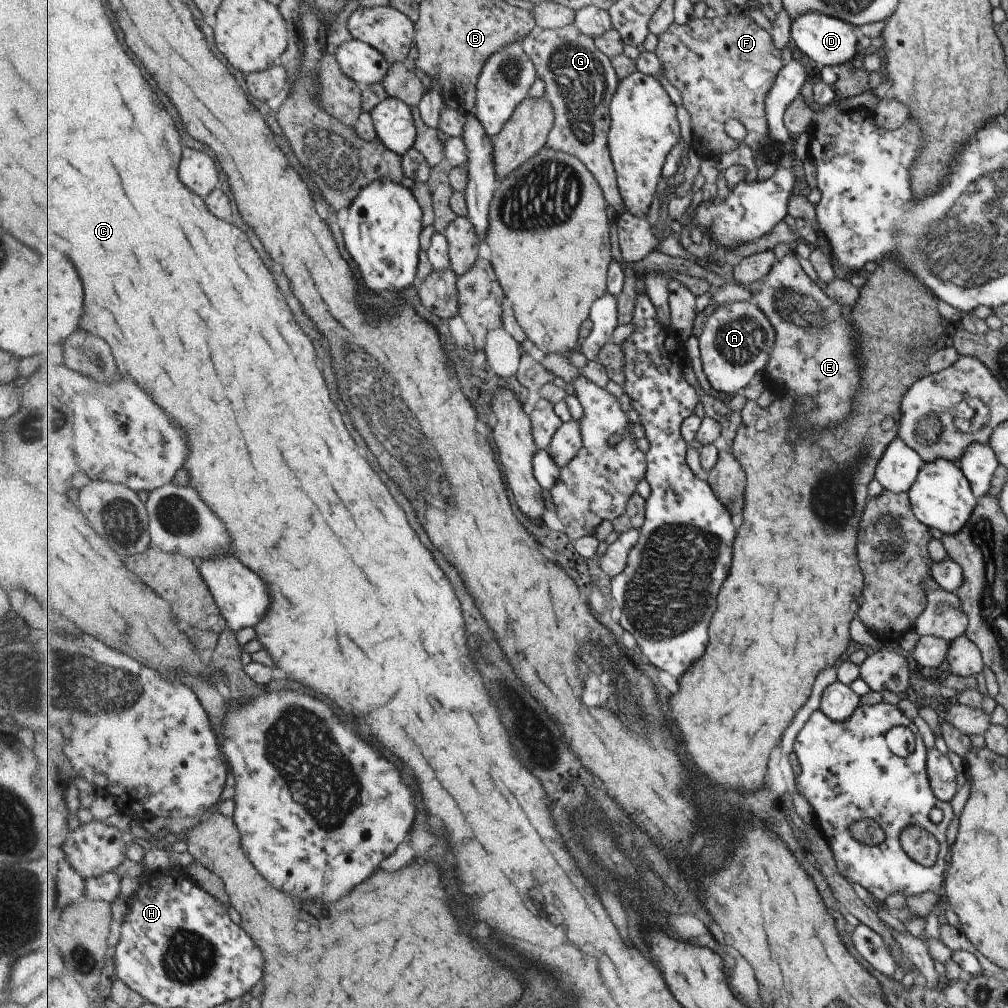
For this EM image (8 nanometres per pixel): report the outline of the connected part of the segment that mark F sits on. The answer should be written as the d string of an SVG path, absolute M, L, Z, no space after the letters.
M746 12L727 13L715 18L691 18L687 24L673 22L669 31L658 37L654 54L661 62L663 75L680 92L682 105L690 115L693 138L691 146L698 154L717 159L721 154L730 153L737 148L737 140L733 140L725 132L725 120L733 118L746 128L748 133L744 144L751 149L752 154L766 156L763 148L769 140L774 141L769 127L766 100L784 68L781 50L777 48L769 31L761 28Z

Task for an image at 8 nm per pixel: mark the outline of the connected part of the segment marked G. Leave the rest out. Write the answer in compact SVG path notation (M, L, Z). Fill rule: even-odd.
M575 24L559 29L542 28L540 25L537 25L521 44L524 46L524 50L528 53L533 64L536 65L537 78L541 78L545 82L544 97L556 109L556 124L553 126L553 131L549 132L546 147L577 156L591 170L593 176L596 177L601 189L604 190L605 199L609 200L611 208L618 215L625 213L627 209L624 198L620 194L616 169L613 164L608 140L610 128L612 127L610 105L615 94L618 92L621 82L613 67L611 58L596 46L596 40L593 37L582 32Z

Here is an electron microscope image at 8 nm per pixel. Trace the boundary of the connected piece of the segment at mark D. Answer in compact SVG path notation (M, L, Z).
M805 12L805 15L795 18L792 22L792 39L797 47L809 58L815 67L834 66L855 58L857 38L853 34L853 26L847 21L833 16L825 16L819 12Z

